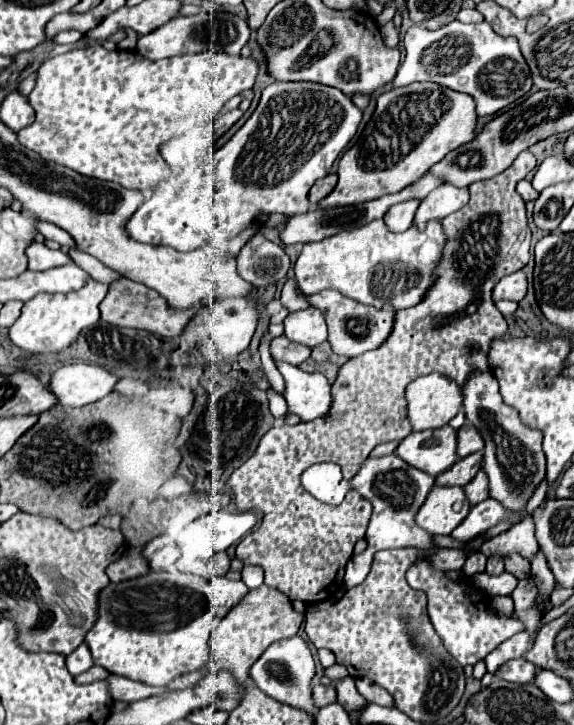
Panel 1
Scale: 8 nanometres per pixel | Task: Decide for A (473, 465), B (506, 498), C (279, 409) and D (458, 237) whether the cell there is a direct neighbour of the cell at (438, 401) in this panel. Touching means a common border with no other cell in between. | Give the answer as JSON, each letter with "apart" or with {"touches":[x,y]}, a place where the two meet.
{"A":"apart","B":{"touches":[463,397]},"C":"apart","D":{"touches":[417,378]}}

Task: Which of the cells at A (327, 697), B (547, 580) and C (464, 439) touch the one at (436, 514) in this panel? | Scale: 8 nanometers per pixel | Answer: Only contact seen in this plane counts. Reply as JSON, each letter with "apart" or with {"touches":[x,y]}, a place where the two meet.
{"A":"apart","B":"apart","C":"apart"}

